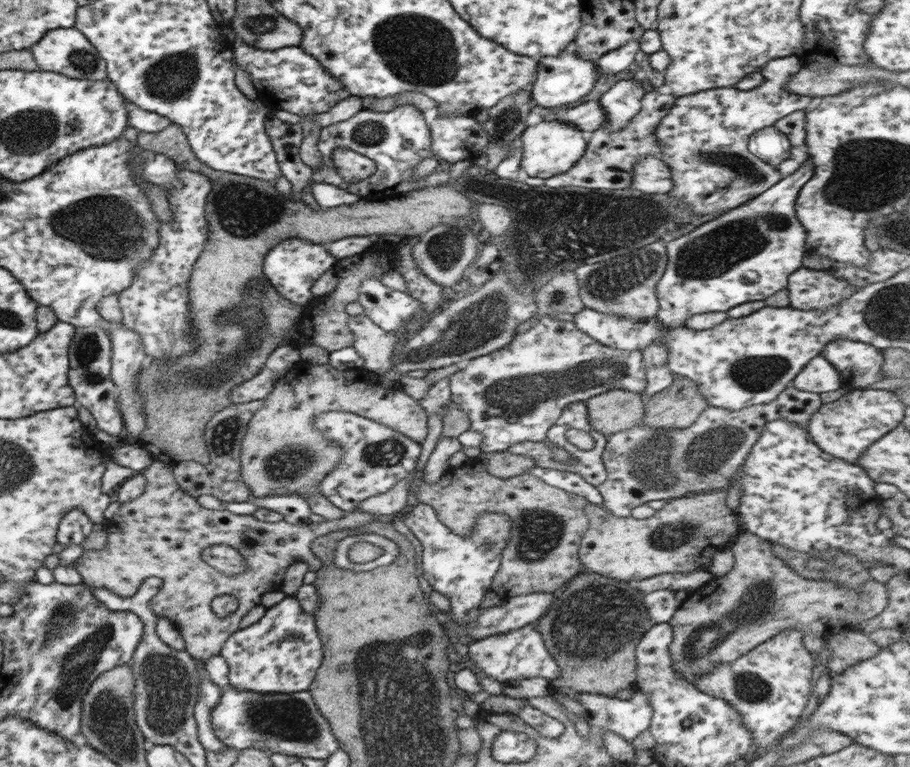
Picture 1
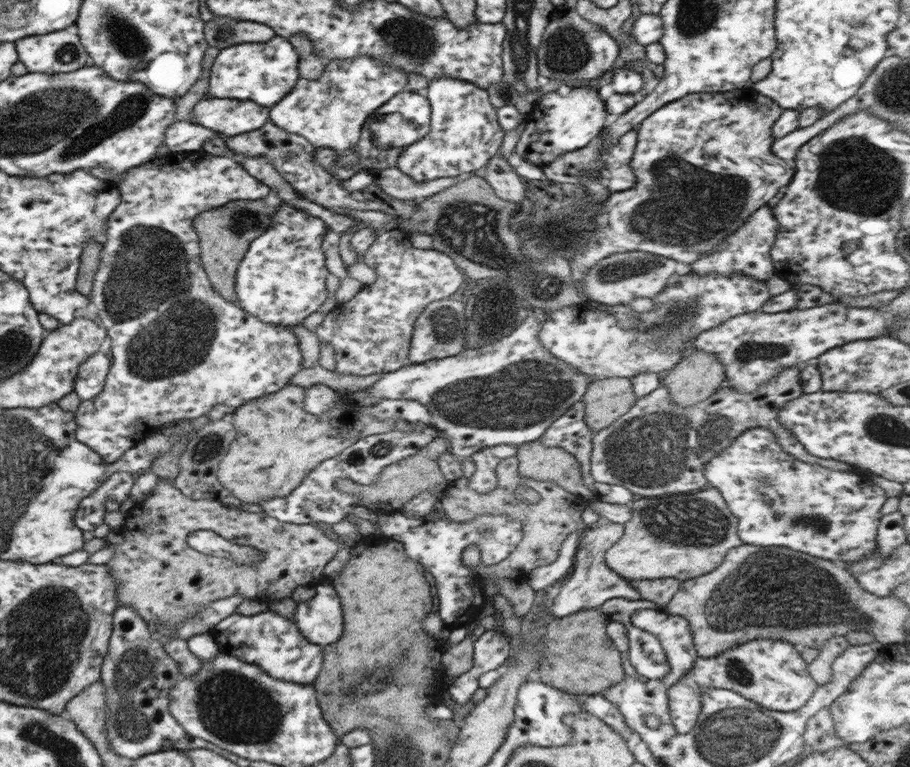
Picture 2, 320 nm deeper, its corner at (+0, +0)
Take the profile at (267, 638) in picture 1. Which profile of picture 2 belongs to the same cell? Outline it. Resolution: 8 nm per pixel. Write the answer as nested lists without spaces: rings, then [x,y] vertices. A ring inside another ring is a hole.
[[[273,611],[242,615],[231,613],[210,631],[219,653],[226,653],[245,664],[256,665],[267,676],[283,682],[309,684],[316,680],[323,662],[321,646],[309,643],[298,631],[295,623]]]

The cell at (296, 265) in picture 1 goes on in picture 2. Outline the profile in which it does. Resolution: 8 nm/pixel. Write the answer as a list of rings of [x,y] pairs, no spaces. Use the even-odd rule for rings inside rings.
[[[283,203],[270,217],[269,228],[249,243],[235,269],[236,305],[261,322],[295,326],[327,298],[324,282],[329,272],[321,248],[327,227],[316,216]]]

